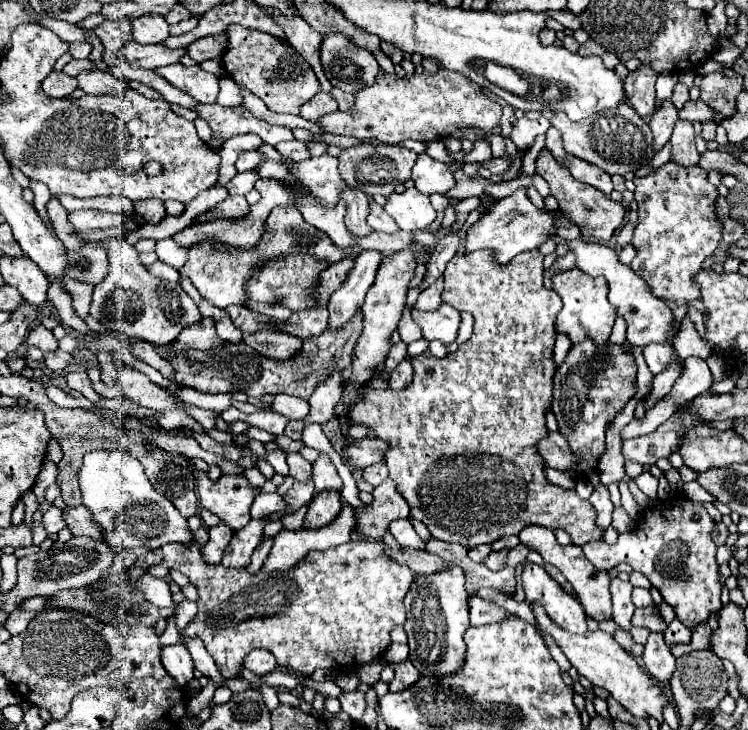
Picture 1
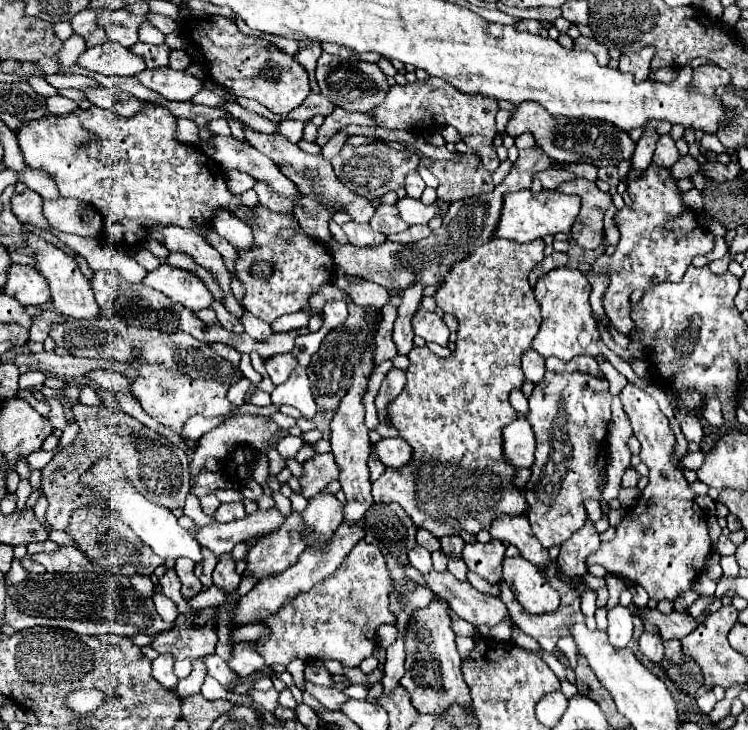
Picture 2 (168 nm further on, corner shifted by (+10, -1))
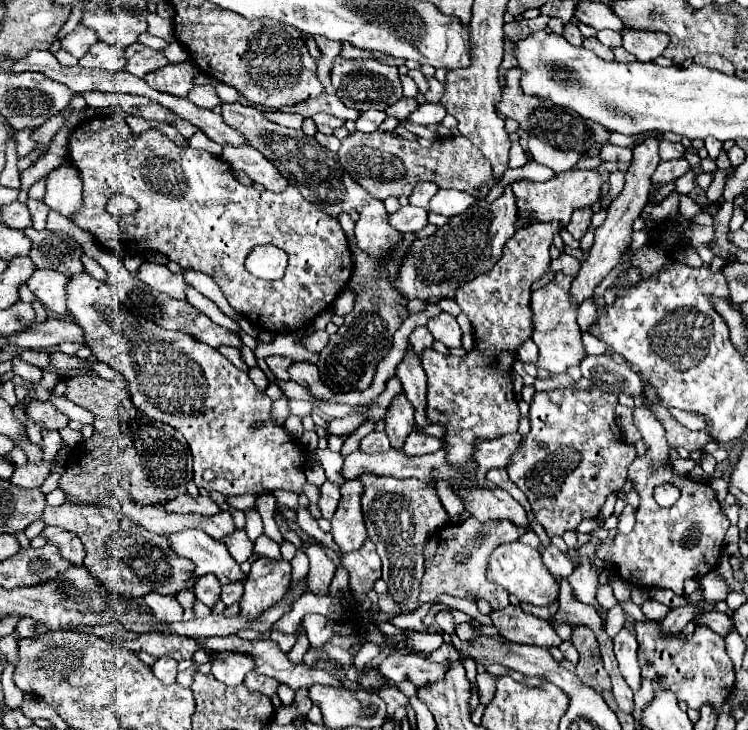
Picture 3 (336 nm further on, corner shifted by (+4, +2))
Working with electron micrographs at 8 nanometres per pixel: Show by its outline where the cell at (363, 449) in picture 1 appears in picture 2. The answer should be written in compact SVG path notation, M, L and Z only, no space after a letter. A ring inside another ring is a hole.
M384 438L374 444L374 450L382 464L390 468L402 468L412 458L412 448L402 438Z

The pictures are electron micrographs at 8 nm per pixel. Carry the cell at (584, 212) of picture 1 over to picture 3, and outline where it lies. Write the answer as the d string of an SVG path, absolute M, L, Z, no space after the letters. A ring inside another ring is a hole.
M585 207L576 210L568 223L568 231L574 235L574 239L582 239L584 233L590 229L590 219L592 219L593 211L591 207Z

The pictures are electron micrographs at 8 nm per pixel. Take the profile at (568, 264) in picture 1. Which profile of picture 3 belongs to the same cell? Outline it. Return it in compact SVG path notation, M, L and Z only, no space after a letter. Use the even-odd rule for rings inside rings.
M560 253L558 259L554 259L548 267L550 271L562 271L562 273L568 273L568 275L578 275L578 269L580 269L580 261L572 255L566 255L566 253Z

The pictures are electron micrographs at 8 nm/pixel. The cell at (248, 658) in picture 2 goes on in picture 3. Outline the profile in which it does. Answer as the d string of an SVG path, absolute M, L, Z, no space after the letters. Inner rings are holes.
M222 651L216 655L212 661L212 675L224 683L224 685L240 685L246 677L256 667L252 655L240 655L236 651Z

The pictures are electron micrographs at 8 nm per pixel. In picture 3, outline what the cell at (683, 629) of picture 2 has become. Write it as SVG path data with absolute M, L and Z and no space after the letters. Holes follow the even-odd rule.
M708 611L708 613L704 613L704 615L698 615L698 617L694 619L694 625L696 625L696 627L698 627L698 625L704 625L704 627L716 631L718 635L728 635L728 631L730 631L730 627L732 627L730 617L728 617L726 613L720 613L720 611Z

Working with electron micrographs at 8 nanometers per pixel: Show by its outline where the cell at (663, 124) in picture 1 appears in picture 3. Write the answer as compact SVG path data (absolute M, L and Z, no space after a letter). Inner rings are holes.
M646 139L644 143L634 147L634 157L628 167L628 173L626 173L624 191L610 203L608 217L606 217L604 225L596 229L594 245L592 245L586 261L582 263L580 273L576 275L576 279L572 283L572 295L576 301L582 303L584 299L590 299L594 287L618 265L622 253L626 251L626 243L630 241L630 235L632 235L632 221L636 217L640 217L640 211L648 203L648 193L650 193L650 185L652 185L650 177L652 177L652 171L656 171L658 163L660 163L660 157L658 157L658 141L656 139Z

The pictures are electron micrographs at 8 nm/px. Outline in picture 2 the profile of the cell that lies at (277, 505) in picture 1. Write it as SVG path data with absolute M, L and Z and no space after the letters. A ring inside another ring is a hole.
M220 504L220 508L214 512L212 518L218 522L230 522L230 520L240 520L244 516L244 506L242 504Z

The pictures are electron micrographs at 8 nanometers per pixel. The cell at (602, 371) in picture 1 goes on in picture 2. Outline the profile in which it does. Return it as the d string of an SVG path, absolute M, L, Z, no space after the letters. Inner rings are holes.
M546 372L544 380L538 382L538 384L534 386L532 396L528 398L528 404L530 404L530 410L528 410L528 414L526 414L526 420L530 422L530 426L532 426L532 430L534 430L534 434L536 434L536 460L534 460L532 468L530 468L530 470L532 470L532 476L530 476L530 480L526 482L526 486L524 486L524 498L526 498L526 506L528 506L526 516L528 516L528 520L530 520L532 532L534 532L536 538L540 540L540 544L542 544L544 548L552 548L552 546L556 546L556 544L566 542L578 528L584 526L584 522L586 522L584 500L598 501L602 507L602 516L608 519L610 506L601 499L600 486L602 486L602 482L606 480L606 456L604 456L604 454L606 454L606 436L608 436L608 424L610 424L612 394L610 394L610 390L608 390L608 382L606 382L606 380L598 380L598 378L590 376L590 374L576 374L576 372L574 372L574 374L568 374L568 372Z

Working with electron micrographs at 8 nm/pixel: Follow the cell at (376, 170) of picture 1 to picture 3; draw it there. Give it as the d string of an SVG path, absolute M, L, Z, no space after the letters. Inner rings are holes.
M356 131L342 139L338 157L348 175L352 175L358 185L362 185L372 197L380 201L386 197L410 197L418 181L432 181L442 189L460 189L474 195L476 199L484 199L498 183L498 179L492 175L492 165L488 159L484 159L482 151L462 135L438 139L430 149L422 149L420 143L398 139L392 133Z

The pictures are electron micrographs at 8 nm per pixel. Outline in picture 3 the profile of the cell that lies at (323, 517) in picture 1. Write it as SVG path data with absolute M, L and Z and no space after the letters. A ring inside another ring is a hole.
M256 559L252 563L252 569L250 569L248 579L246 579L244 595L240 599L240 613L248 615L250 619L256 619L264 609L268 609L270 605L274 605L276 601L282 599L284 591L290 585L290 579L292 579L290 561L286 561L286 559L278 559L278 561L276 559Z

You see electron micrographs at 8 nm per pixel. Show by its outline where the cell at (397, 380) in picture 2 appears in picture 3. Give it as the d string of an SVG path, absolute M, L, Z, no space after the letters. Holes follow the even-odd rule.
M404 393L396 395L396 399L392 401L392 407L388 407L388 415L384 417L384 427L392 447L400 449L414 427L412 403L408 403Z

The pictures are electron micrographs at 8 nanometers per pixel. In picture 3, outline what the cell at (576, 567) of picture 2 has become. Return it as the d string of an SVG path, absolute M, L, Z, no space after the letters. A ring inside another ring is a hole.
M580 557L578 565L574 567L574 573L568 577L576 599L582 603L588 603L598 609L596 601L596 585L598 585L598 575L596 575L596 565L588 557Z

